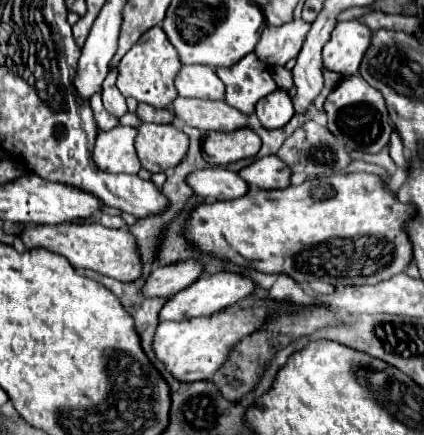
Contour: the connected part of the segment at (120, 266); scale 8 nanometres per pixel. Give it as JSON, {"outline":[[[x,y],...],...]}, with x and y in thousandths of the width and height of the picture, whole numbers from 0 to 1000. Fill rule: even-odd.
{"outline":[[[142,513],[61,522],[42,545],[61,572],[104,568],[113,577],[151,586],[175,618],[217,618],[283,646],[316,646],[330,637],[335,614],[321,582],[321,554],[302,526],[255,526],[236,513]]]}

